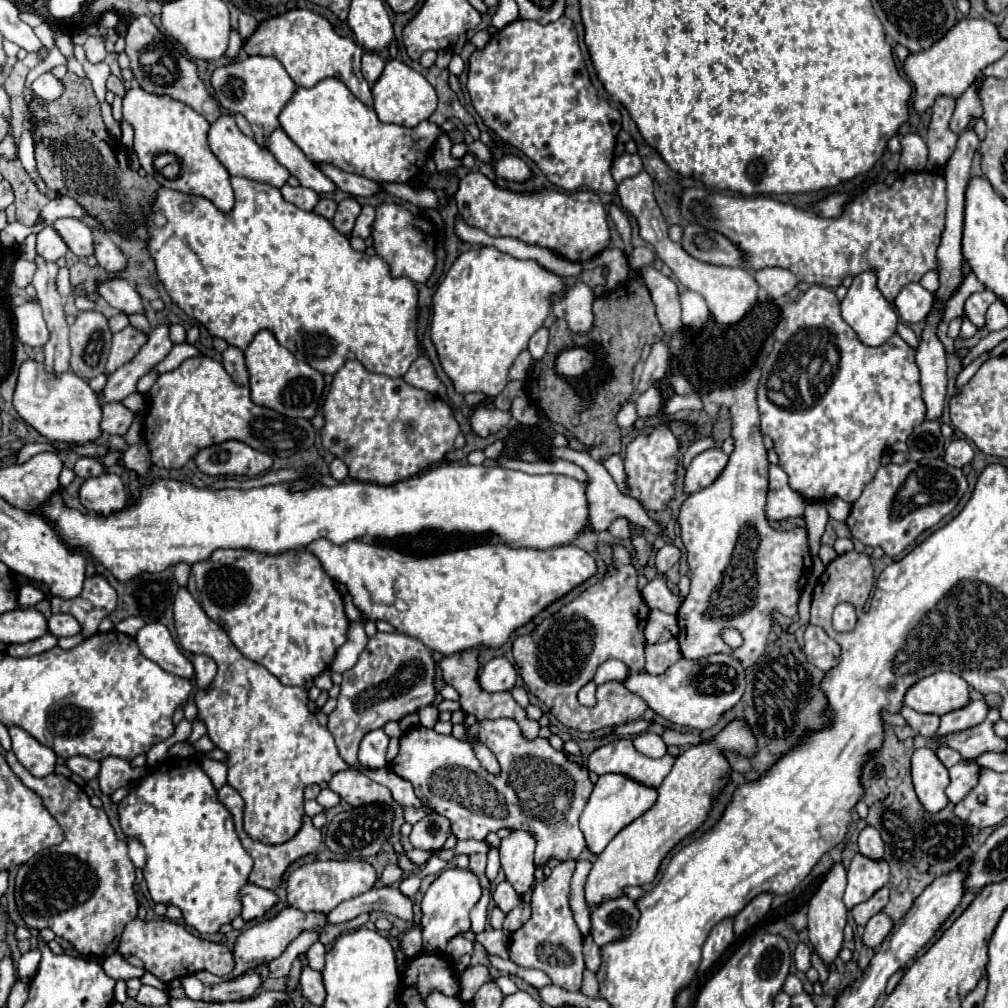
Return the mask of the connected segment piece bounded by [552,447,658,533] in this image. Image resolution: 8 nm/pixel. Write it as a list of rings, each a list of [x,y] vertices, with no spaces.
[[[564,447],[564,449],[552,449],[552,455],[556,459],[568,459],[568,461],[580,465],[588,473],[588,477],[590,477],[590,485],[586,487],[586,499],[588,499],[588,523],[586,523],[586,529],[590,533],[602,533],[602,531],[606,531],[608,525],[610,525],[610,521],[616,519],[616,517],[626,517],[628,521],[634,521],[642,529],[650,529],[652,533],[658,533],[658,525],[646,515],[646,511],[640,505],[640,501],[636,501],[634,497],[622,495],[618,491],[614,479],[610,477],[610,473],[604,469],[604,465],[596,463],[588,453],[580,453],[580,451],[574,451],[570,447]]]

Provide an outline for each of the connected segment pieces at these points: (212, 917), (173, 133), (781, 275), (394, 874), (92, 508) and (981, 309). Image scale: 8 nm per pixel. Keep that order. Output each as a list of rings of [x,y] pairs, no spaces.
[[[168,759],[158,769],[150,771],[118,805],[118,821],[126,837],[134,837],[146,847],[148,861],[142,873],[154,903],[172,903],[180,907],[184,921],[198,933],[216,933],[224,923],[230,923],[240,915],[236,893],[248,881],[252,857],[244,851],[232,815],[220,805],[210,777],[202,771],[196,759]]]
[[[130,87],[124,95],[122,115],[134,129],[134,151],[148,175],[168,189],[202,195],[222,211],[232,209],[234,193],[230,173],[208,147],[206,135],[210,123],[200,117],[200,113],[172,97],[160,97],[156,93],[144,93],[140,87]]]
[[[764,267],[760,271],[754,273],[758,285],[770,295],[770,297],[782,297],[788,295],[798,279],[794,273],[790,273],[788,269],[780,269],[780,267]]]
[[[390,863],[390,865],[386,865],[386,869],[382,871],[382,875],[380,875],[380,881],[378,881],[376,885],[378,885],[378,887],[392,885],[392,883],[396,883],[396,881],[402,881],[402,877],[404,877],[404,871],[400,869],[400,865],[396,865],[396,863]]]
[[[102,473],[100,477],[86,479],[86,483],[80,487],[80,501],[90,513],[116,513],[116,509],[124,509],[124,505],[128,505],[128,491],[118,475]]]
[[[988,289],[980,291],[980,293],[972,293],[968,299],[966,299],[966,305],[964,305],[964,311],[966,315],[970,317],[970,321],[976,325],[976,327],[984,327],[984,313],[986,309],[990,307],[990,303],[996,301],[996,295]]]

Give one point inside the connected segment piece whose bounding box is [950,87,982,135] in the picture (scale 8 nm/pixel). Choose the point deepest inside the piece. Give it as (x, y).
(967, 105)

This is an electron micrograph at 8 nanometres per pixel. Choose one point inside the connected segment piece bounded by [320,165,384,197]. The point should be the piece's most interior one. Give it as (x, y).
(357, 186)

